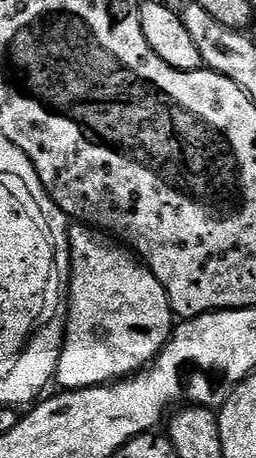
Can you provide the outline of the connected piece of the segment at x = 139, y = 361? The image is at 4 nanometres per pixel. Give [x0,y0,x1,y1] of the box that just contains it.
[55,225,173,391]

